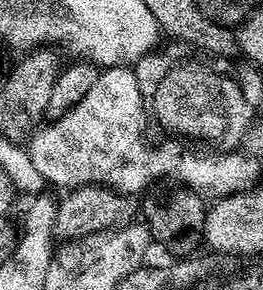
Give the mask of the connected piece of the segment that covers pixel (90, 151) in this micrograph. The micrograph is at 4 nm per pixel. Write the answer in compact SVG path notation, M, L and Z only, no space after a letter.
M127 65L108 67L107 70L111 72L111 75L108 75L105 69L100 70L93 82L95 91L89 89L91 95L85 94L81 101L77 101L76 105L79 106L79 111L75 111L72 107L64 111L63 114L67 116L67 119L59 115L63 123L55 119L59 127L48 122L51 131L40 126L38 129L43 135L39 134L37 130L34 132L39 139L31 135L29 145L34 147L35 151L27 147L27 152L33 165L37 168L37 173L41 173L41 177L48 184L57 183L59 186L65 187L64 189L77 188L87 184L102 184L114 187L119 192L135 193L135 183L128 183L126 180L131 179L131 167L143 167L143 143L139 143L139 123L149 123L149 115L144 108L135 106L135 103L140 103L145 99L145 91L143 87L135 91L135 85L141 79L139 75L131 79L132 75L127 75L130 69L131 67Z

